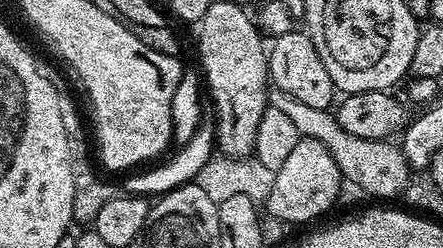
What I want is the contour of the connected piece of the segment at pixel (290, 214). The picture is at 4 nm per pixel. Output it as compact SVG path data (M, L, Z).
M299 138L296 149L280 165L280 169L273 172L274 184L270 187L270 211L278 219L283 219L286 223L310 223L313 219L318 219L334 202L338 199L338 190L344 186L344 178L340 169L337 168L336 161L329 155L319 140Z

